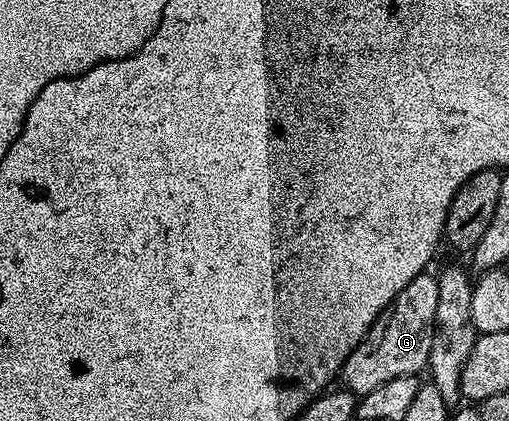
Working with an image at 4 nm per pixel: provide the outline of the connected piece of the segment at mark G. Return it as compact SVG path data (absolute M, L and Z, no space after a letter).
M431 272L418 274L395 297L381 325L379 335L375 339L364 341L343 361L341 382L346 389L356 396L373 392L385 380L393 380L395 376L406 374L418 375L419 369L427 366L427 361L433 348L433 332L435 331L435 317L437 316L437 288L436 275Z

